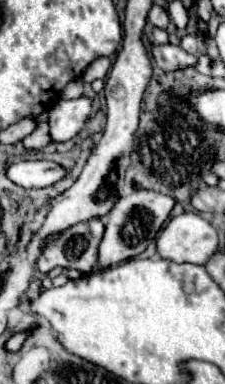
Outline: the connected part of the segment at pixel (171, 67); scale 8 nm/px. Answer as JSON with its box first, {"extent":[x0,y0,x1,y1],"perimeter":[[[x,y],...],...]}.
{"extent":[153,45,197,71],"perimeter":[[[153,45],[153,57],[163,71],[177,71],[197,65],[197,55],[183,51],[177,45]]]}

